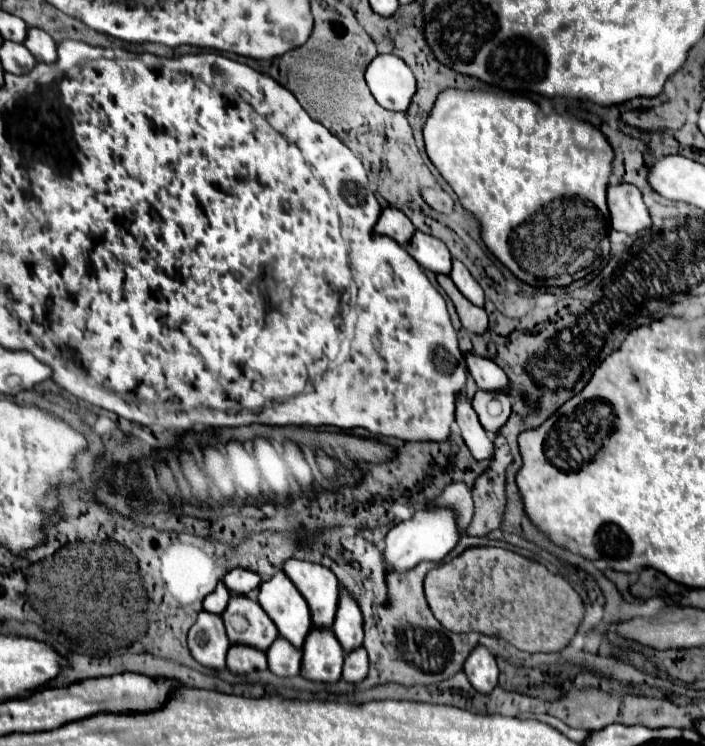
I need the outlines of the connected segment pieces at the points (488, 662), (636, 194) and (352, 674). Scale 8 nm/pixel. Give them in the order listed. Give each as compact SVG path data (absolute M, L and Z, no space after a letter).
M475 648L469 654L463 670L471 686L481 694L489 694L497 686L497 676L499 676L497 662L487 648Z
M617 184L607 188L607 202L611 212L611 226L625 234L637 234L651 226L649 212L643 204L641 192L633 184Z
M357 648L345 656L345 664L343 664L345 682L359 684L361 680L367 678L367 670L369 670L369 662L367 662L367 652L363 648Z

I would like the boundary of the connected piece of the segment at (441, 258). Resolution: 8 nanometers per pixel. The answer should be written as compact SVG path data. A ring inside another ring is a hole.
M417 232L405 248L425 270L435 274L451 274L451 254L439 238Z

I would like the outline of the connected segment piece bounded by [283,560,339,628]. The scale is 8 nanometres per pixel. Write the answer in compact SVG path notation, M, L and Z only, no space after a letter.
M287 560L283 572L307 600L313 628L331 628L339 604L339 582L335 574L325 570L325 566L299 560Z

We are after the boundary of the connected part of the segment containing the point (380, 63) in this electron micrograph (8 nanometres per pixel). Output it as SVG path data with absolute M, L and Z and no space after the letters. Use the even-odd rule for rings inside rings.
M379 54L367 66L365 80L375 100L395 112L405 112L417 92L413 70L395 54Z

